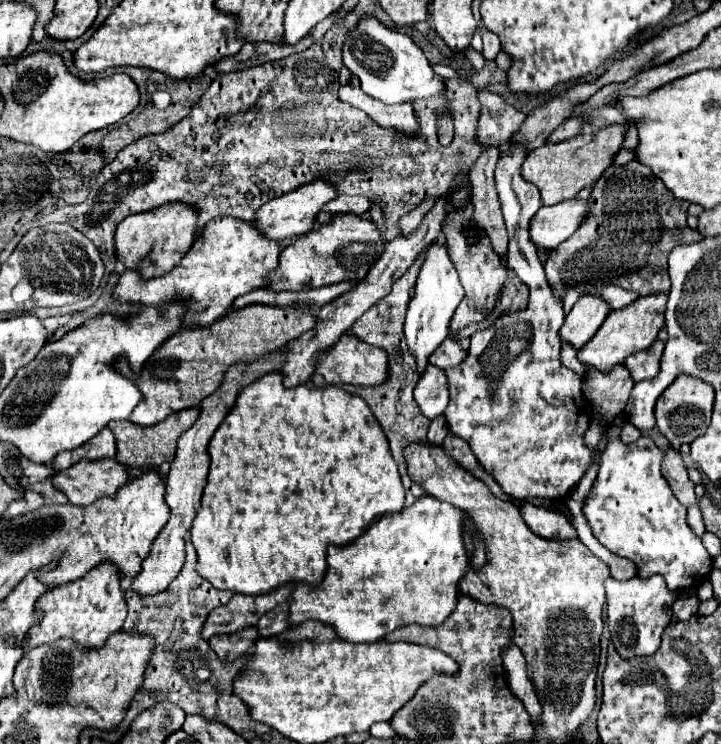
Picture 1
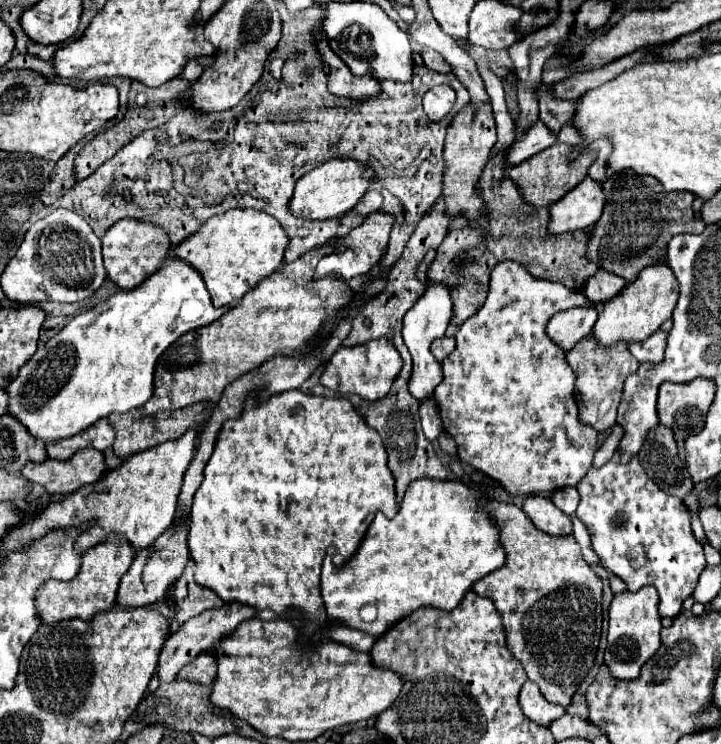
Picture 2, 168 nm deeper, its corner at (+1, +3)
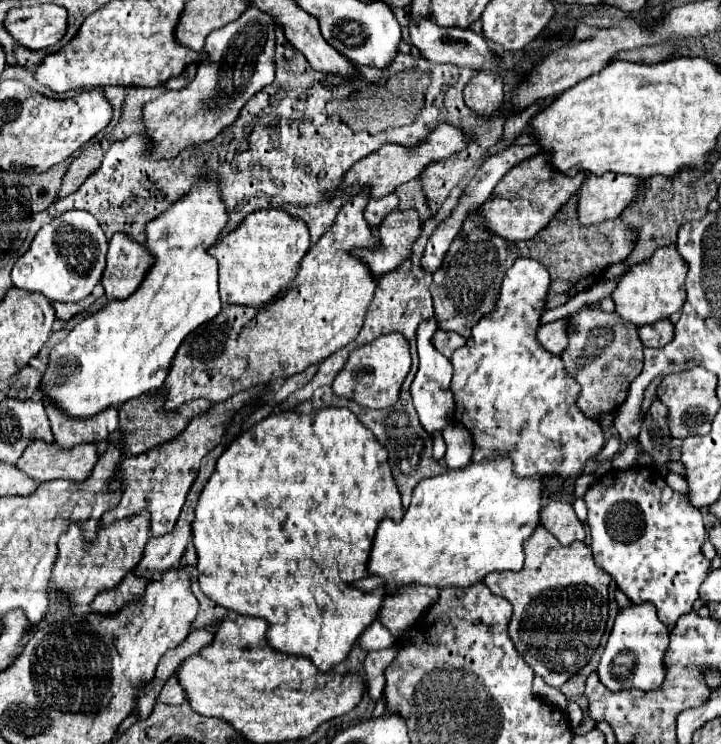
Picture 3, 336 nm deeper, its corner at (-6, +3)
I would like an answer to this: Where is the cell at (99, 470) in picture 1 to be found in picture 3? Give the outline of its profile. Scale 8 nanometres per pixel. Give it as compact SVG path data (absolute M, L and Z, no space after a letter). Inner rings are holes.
M33 441L15 465L37 483L53 479L69 479L81 483L89 477L97 459L99 455L95 445L75 445L75 449L59 449L59 445L55 443L45 445L45 441Z

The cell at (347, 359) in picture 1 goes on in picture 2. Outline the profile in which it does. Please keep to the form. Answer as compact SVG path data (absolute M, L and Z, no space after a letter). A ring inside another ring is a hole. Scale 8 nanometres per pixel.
M376 339L356 347L340 347L324 367L322 385L338 393L358 393L364 399L376 401L390 391L400 369L402 369L402 359L394 349L394 345L388 339Z

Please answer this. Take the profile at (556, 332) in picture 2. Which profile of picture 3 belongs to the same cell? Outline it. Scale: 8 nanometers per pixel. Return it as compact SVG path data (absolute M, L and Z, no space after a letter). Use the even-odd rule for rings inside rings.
M553 321L553 323L547 323L547 325L541 325L537 329L537 341L543 349L547 349L549 353L555 353L555 355L561 355L563 349L567 347L567 331L565 331L565 325L563 321Z

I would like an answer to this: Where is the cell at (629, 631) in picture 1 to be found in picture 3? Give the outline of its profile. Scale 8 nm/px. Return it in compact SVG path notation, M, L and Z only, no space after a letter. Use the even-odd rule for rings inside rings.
M651 603L631 605L619 611L605 651L601 655L597 675L611 691L641 689L653 691L665 679L665 651L669 647L669 629L659 621Z

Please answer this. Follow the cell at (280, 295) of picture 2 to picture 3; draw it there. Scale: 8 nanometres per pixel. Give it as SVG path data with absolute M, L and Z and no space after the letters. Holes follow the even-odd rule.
M363 193L343 203L331 229L303 257L295 281L275 301L261 307L223 305L215 321L207 321L207 325L201 325L199 329L195 329L195 333L189 333L183 339L183 345L177 349L165 381L165 387L169 389L169 397L165 401L167 411L177 409L179 405L199 397L211 403L221 403L239 391L265 385L269 381L287 379L295 373L305 371L309 365L327 359L329 355L333 355L337 349L345 347L359 335L359 327L363 327L369 303L377 287L377 279L367 269L367 265L363 265L363 261L351 255L351 251L379 247L379 239L375 237L371 225L363 217L365 205L367 197L363 197Z

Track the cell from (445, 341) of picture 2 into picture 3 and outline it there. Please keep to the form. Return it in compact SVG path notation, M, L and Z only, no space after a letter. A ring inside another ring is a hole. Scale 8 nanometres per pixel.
M435 331L431 343L435 345L437 351L441 351L445 357L451 357L455 349L465 345L465 339L459 337L459 333L451 333L451 331Z

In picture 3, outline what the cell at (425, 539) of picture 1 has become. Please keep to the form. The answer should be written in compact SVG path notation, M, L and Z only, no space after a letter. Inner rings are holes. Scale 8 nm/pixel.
M495 457L479 463L469 463L463 469L447 471L443 475L421 481L415 487L413 501L399 523L385 519L373 539L369 577L355 583L363 591L371 591L381 583L393 591L401 585L421 583L435 587L469 587L483 581L493 571L521 571L525 553L523 543L531 537L531 531L539 525L541 495L545 477L517 477L509 457Z

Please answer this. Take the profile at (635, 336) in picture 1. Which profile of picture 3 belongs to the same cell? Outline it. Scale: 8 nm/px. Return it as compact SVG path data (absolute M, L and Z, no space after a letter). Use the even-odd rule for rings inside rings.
M675 245L657 249L647 261L629 267L627 273L621 277L613 293L613 301L617 305L615 311L621 315L621 319L631 321L637 327L671 317L685 303L685 289L683 289L685 275L687 275L687 261L683 261Z

